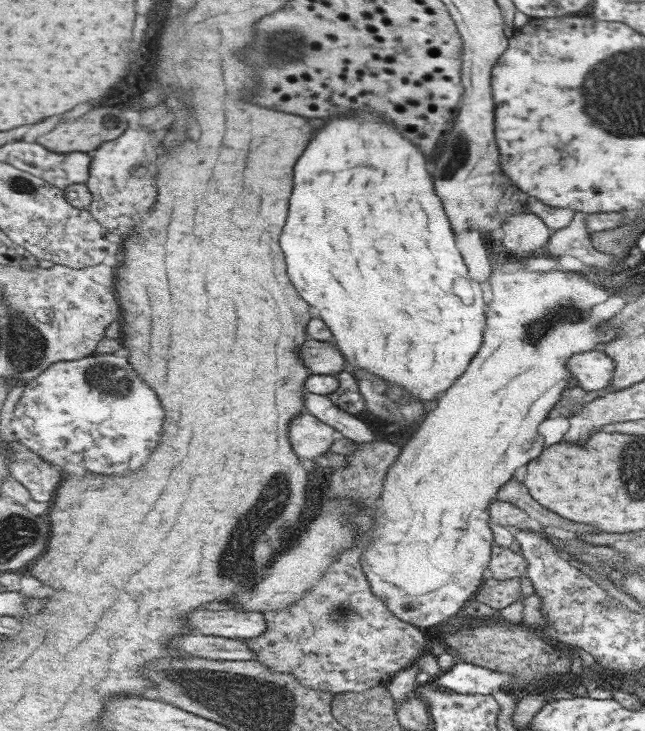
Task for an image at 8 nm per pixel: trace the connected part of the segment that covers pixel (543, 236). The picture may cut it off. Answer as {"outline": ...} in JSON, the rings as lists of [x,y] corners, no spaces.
{"outline":[[[530,212],[512,214],[500,229],[503,232],[501,248],[525,259],[541,248],[551,234],[540,218]]]}

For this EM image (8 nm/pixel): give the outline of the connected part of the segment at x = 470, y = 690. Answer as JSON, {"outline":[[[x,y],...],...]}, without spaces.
{"outline":[[[457,659],[450,669],[441,671],[433,678],[433,684],[457,694],[491,694],[499,686],[507,685],[510,674],[493,672],[482,666]]]}

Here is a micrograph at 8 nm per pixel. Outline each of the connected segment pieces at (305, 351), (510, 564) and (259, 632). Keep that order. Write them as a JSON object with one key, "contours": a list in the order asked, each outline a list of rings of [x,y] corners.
{"contours":[[[[309,339],[301,346],[301,360],[313,375],[333,375],[339,373],[345,365],[343,364],[343,358],[344,356],[341,356],[339,350],[335,350],[329,346],[328,341],[323,342]]],[[[495,545],[485,576],[497,581],[520,578],[525,575],[526,568],[526,560],[519,553]]],[[[195,610],[191,614],[191,628],[206,636],[247,639],[259,638],[267,632],[265,615],[261,612]]]]}

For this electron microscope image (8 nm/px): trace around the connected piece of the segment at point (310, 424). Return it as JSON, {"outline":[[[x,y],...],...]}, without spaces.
{"outline":[[[303,411],[291,422],[289,433],[291,444],[298,456],[302,460],[313,460],[317,456],[323,456],[323,452],[331,446],[335,430],[314,414]]]}

